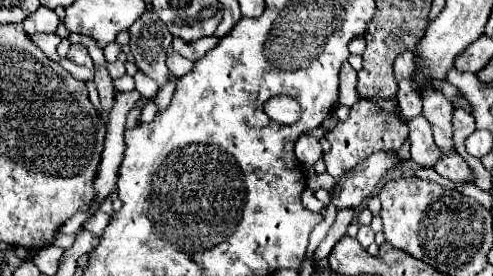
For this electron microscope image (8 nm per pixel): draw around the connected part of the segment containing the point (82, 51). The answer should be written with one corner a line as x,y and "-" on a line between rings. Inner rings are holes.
71,44
69,48
69,54
67,58
79,66
87,66
87,68
93,68
93,62
91,62
91,56
87,52
87,46
85,44

